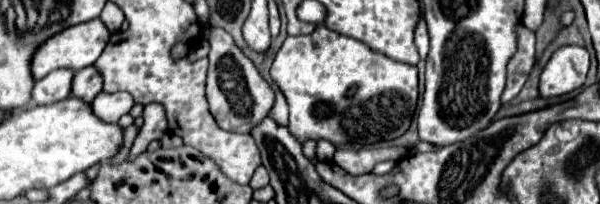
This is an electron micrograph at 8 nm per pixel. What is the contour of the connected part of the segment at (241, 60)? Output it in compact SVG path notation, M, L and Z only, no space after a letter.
M213 28L209 44L211 52L209 52L209 72L207 72L207 100L211 114L221 128L249 134L249 128L253 128L253 124L259 124L271 112L275 102L273 88L261 78L253 62L241 52L241 48L227 32Z

